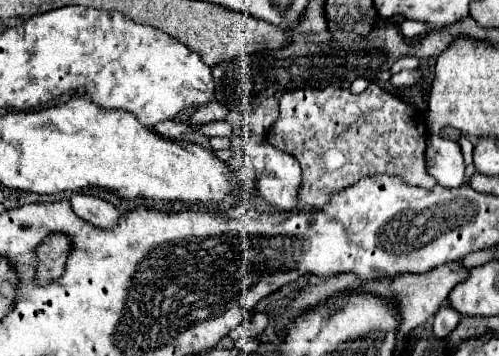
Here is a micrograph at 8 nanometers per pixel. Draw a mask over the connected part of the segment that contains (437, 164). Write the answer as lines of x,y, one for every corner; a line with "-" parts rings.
430,136
426,148
426,166
428,166
428,174
434,176
438,186
458,188
464,184
466,164
460,144
454,140

